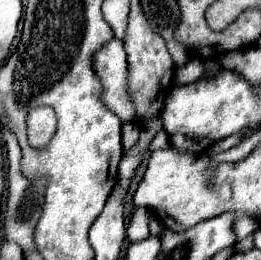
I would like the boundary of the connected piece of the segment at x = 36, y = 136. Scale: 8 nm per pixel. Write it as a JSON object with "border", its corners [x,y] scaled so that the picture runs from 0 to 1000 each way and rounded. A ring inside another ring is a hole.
{"border":[[[146,408],[107,431],[107,546],[169,569],[215,508],[215,446],[192,408]]]}

